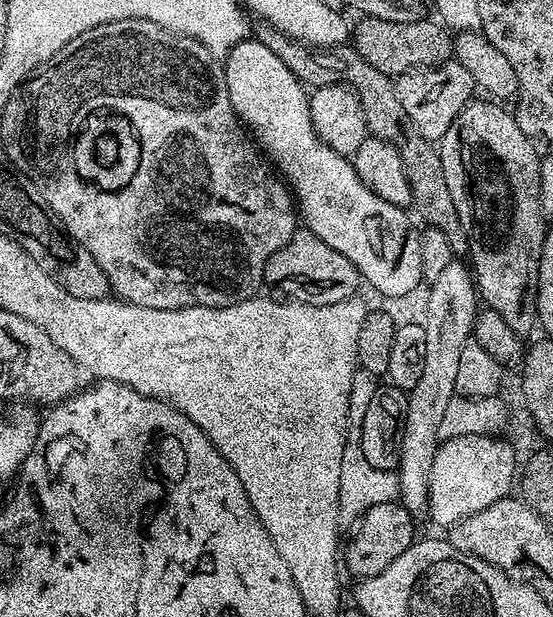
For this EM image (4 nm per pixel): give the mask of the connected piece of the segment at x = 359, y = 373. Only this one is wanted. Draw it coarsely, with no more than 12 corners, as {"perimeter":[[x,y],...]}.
{"perimeter":[[374,376],[351,382],[348,438],[339,474],[342,525],[401,494],[396,471],[364,457],[361,419]]}

